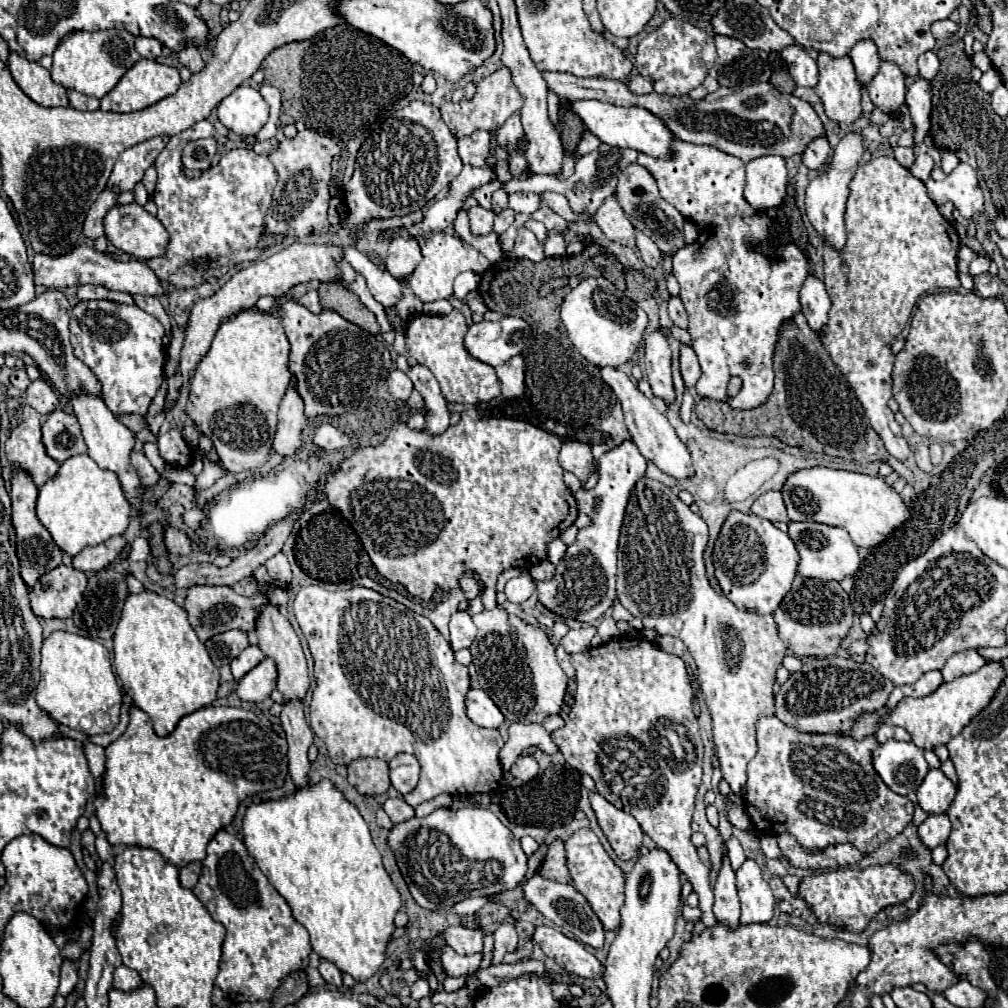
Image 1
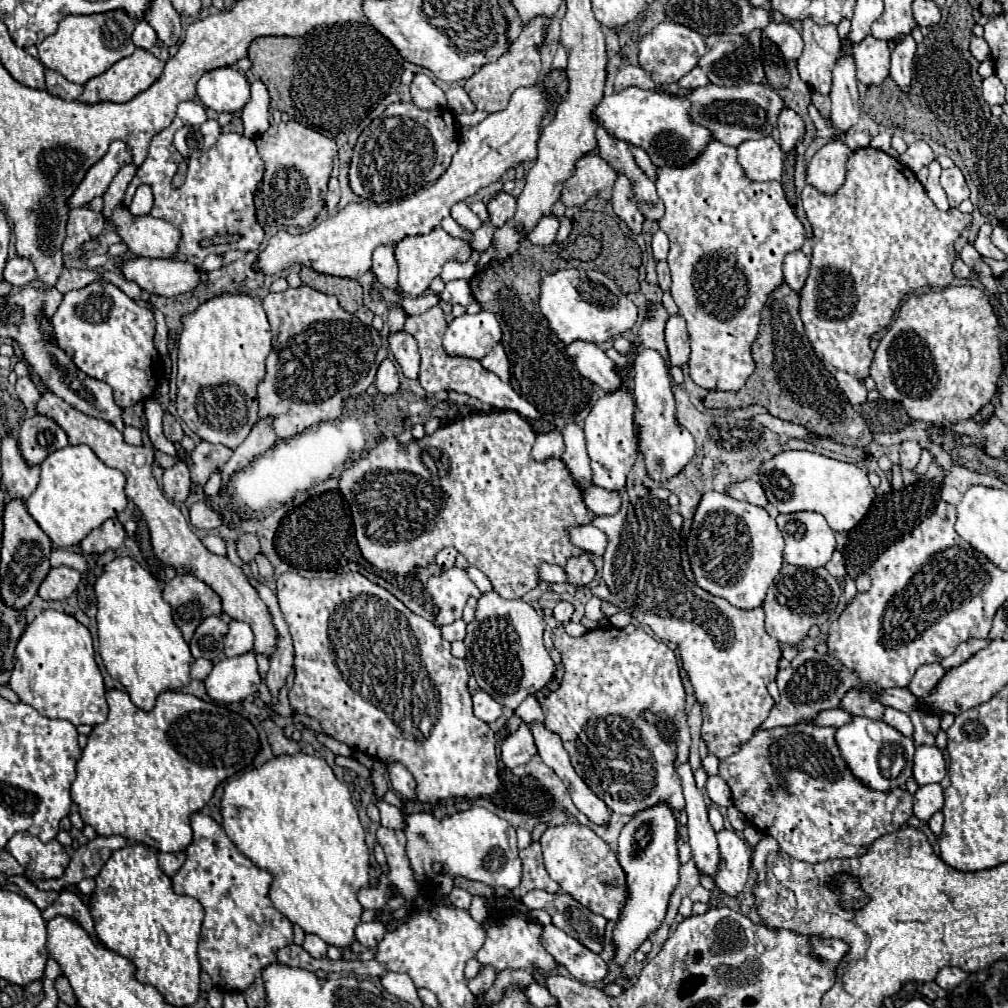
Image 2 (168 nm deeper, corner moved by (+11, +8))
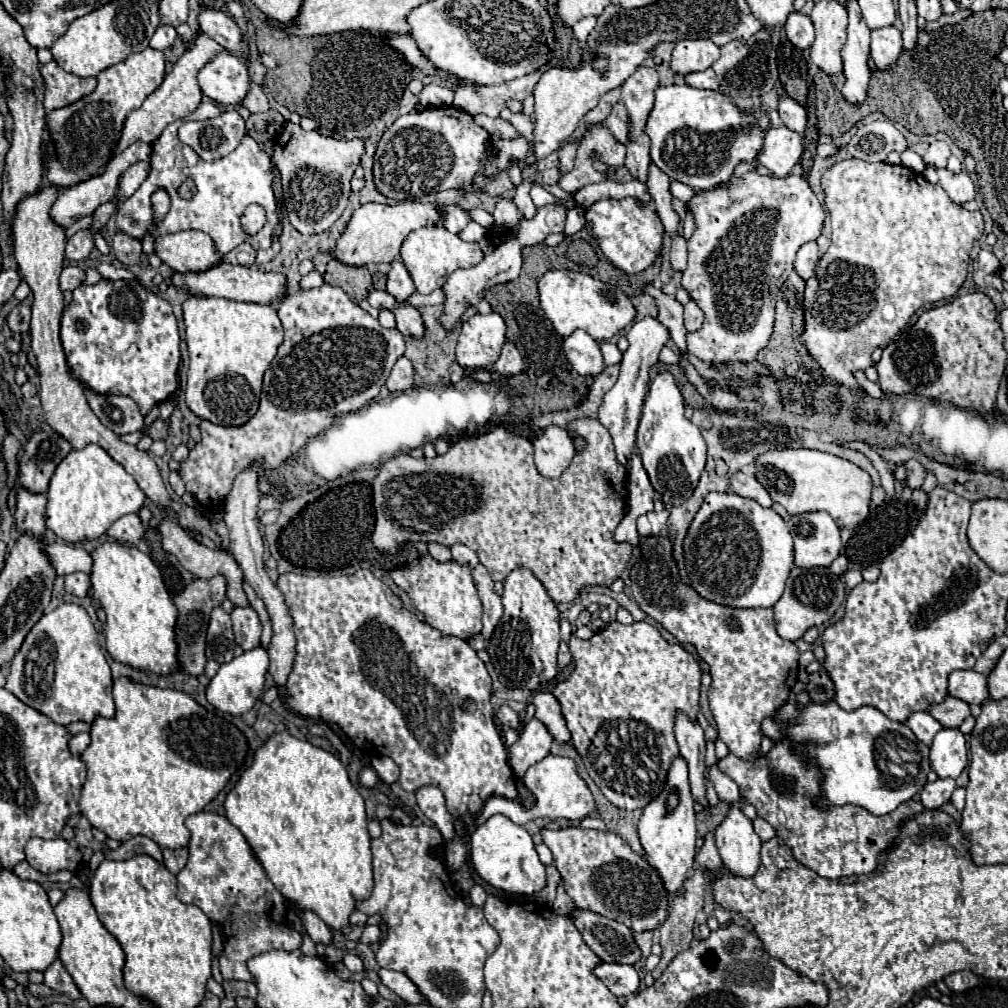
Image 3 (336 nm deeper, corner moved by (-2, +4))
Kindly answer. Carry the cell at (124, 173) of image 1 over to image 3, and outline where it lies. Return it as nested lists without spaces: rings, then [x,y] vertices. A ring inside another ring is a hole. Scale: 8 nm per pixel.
[[[138,141],[138,143],[132,143],[126,151],[122,151],[120,155],[116,155],[116,157],[106,165],[106,169],[104,169],[102,175],[90,177],[90,179],[86,179],[86,181],[80,181],[78,185],[72,185],[70,189],[64,189],[64,191],[60,193],[60,197],[56,199],[56,203],[52,205],[52,211],[50,211],[52,219],[54,219],[58,225],[62,225],[62,227],[70,227],[72,223],[76,223],[78,219],[82,219],[84,215],[94,213],[102,203],[110,201],[110,199],[116,195],[116,189],[118,189],[118,183],[120,183],[122,173],[124,173],[130,165],[134,165],[134,163],[138,163],[138,161],[148,161],[148,159],[150,159],[150,149],[148,149],[148,145],[146,145],[146,143],[140,143],[140,141]]]

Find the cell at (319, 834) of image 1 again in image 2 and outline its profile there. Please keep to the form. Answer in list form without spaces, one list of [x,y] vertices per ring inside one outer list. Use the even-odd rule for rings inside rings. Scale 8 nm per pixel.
[[[295,753],[295,755],[277,755],[273,759],[269,759],[267,763],[263,763],[261,767],[257,769],[251,769],[247,771],[243,777],[237,777],[229,783],[225,783],[223,787],[223,797],[221,797],[221,817],[223,817],[223,829],[227,833],[227,837],[235,843],[235,847],[247,857],[251,859],[257,867],[261,869],[267,869],[271,875],[273,875],[273,883],[269,885],[269,897],[273,901],[273,905],[293,923],[297,923],[305,933],[315,933],[319,935],[327,945],[335,945],[335,947],[347,947],[349,943],[355,941],[355,933],[353,929],[361,923],[359,915],[363,911],[361,903],[357,901],[357,889],[361,887],[367,887],[369,885],[369,851],[367,851],[367,845],[365,845],[365,831],[363,831],[363,825],[359,821],[359,815],[351,803],[351,793],[347,789],[345,783],[341,783],[331,767],[325,763],[325,759],[321,757],[311,757],[311,755],[305,755],[305,753]]]

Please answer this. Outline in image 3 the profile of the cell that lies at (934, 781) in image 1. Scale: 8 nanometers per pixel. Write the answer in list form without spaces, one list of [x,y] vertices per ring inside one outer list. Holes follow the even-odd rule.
[[[940,729],[930,747],[930,767],[940,779],[956,779],[968,765],[966,739],[958,729]]]

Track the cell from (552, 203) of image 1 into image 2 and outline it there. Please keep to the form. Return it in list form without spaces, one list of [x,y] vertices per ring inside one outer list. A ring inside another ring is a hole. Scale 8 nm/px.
[[[591,149],[581,159],[577,159],[573,175],[563,183],[561,199],[569,205],[583,205],[589,197],[609,199],[609,189],[613,189],[617,173],[601,159],[599,149]]]

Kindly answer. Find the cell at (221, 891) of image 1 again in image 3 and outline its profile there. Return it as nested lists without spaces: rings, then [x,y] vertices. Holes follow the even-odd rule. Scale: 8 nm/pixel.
[[[200,811],[186,819],[186,827],[190,829],[190,835],[192,835],[190,847],[188,847],[190,859],[188,859],[186,867],[178,873],[178,899],[184,903],[198,905],[206,913],[206,917],[210,917],[212,921],[216,921],[222,927],[224,937],[226,937],[224,951],[220,955],[222,977],[226,981],[234,981],[234,979],[236,981],[254,981],[254,977],[250,977],[250,971],[246,969],[246,961],[250,957],[256,957],[258,953],[268,953],[270,949],[294,951],[294,949],[300,949],[300,945],[302,945],[302,935],[298,931],[294,931],[286,921],[288,903],[266,877],[264,867],[254,857],[250,845],[242,837],[242,833],[226,817]]]

